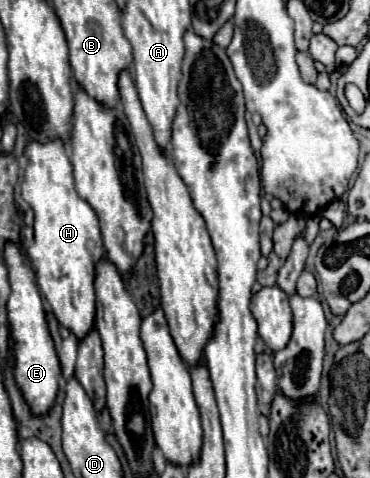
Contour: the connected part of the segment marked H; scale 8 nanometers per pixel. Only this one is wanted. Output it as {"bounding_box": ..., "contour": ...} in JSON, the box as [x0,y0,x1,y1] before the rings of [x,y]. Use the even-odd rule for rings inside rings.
{"bounding_box":[22,138,104,340],"contour":[[[60,138],[46,144],[30,140],[26,146],[28,166],[22,184],[22,198],[34,210],[34,244],[28,248],[28,258],[38,276],[38,288],[50,304],[56,320],[68,328],[78,340],[82,340],[92,328],[96,318],[94,276],[96,262],[104,256],[100,226],[96,212],[76,196],[72,180],[72,164],[66,154],[66,146]]]}

